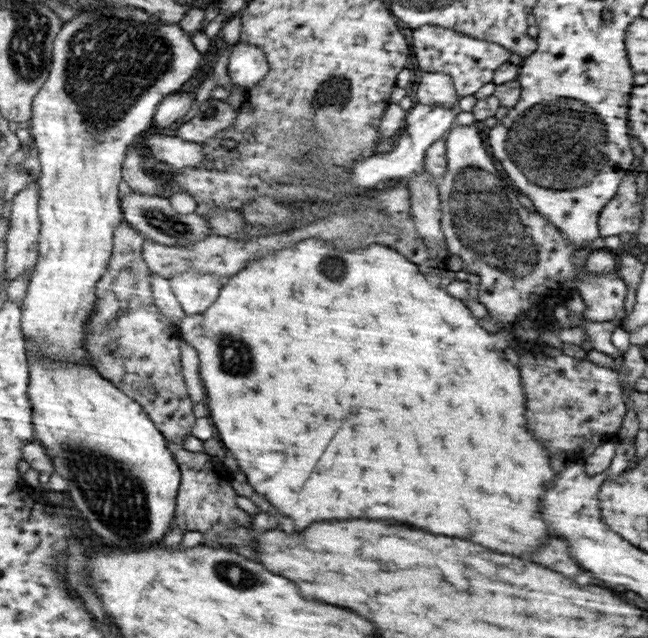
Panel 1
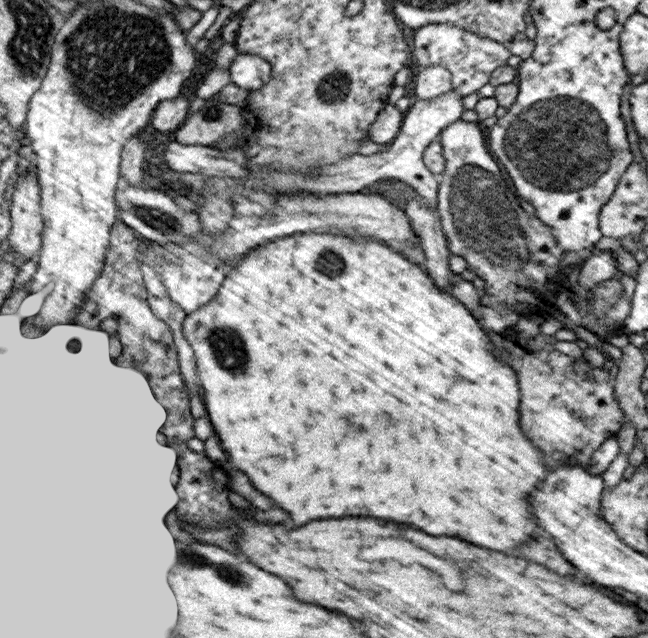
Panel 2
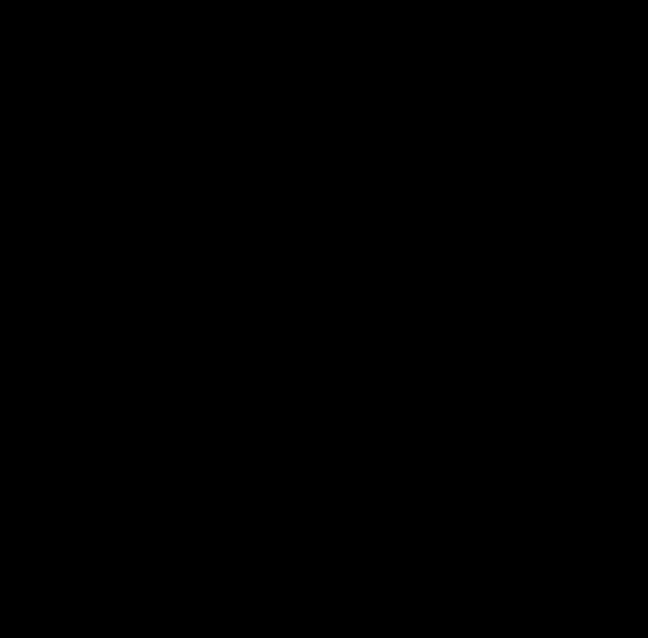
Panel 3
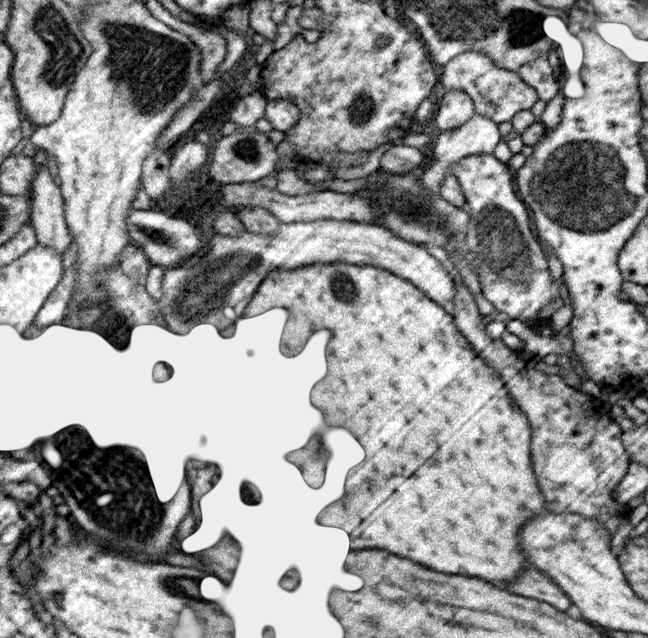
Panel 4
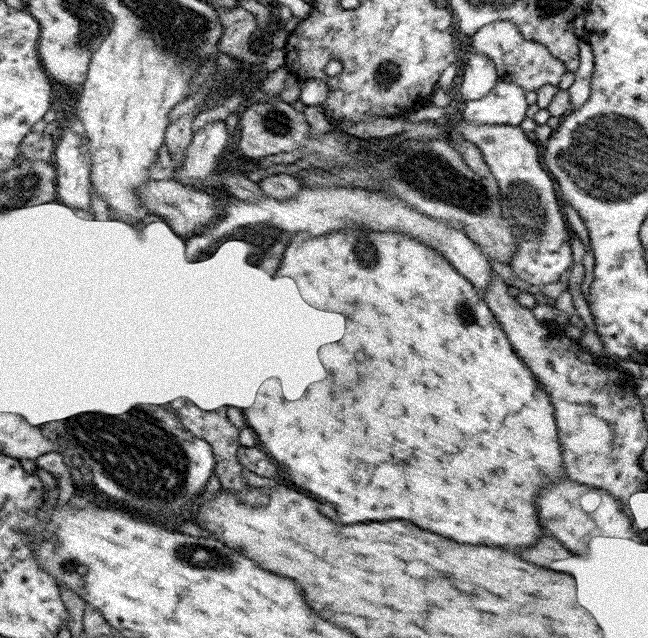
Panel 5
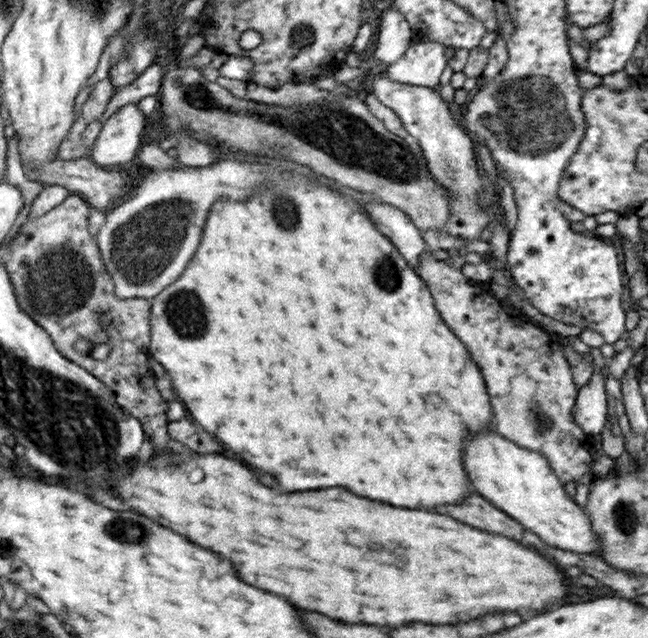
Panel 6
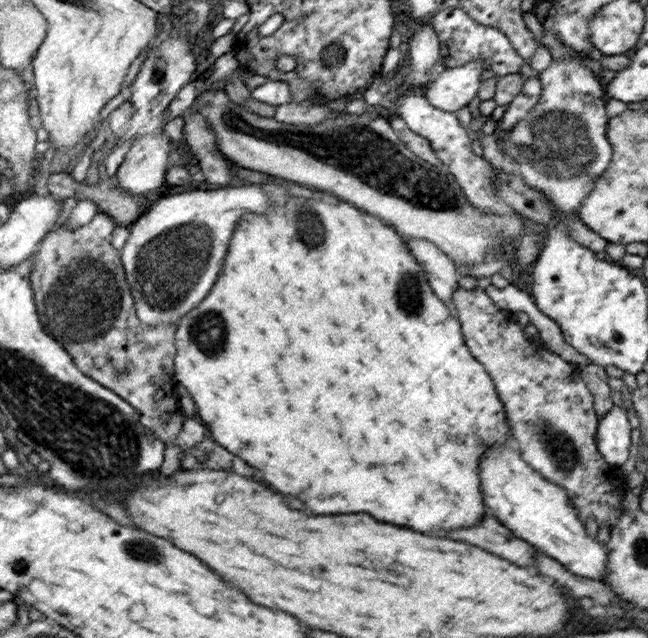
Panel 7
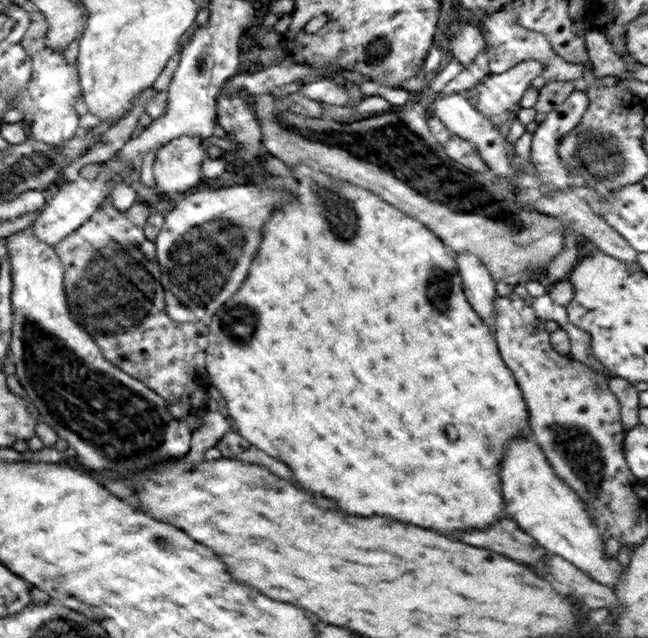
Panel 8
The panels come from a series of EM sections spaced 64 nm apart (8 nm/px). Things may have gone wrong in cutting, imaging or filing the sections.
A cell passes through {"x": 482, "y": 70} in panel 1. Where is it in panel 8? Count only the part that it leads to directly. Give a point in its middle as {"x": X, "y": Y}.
{"x": 510, "y": 43}

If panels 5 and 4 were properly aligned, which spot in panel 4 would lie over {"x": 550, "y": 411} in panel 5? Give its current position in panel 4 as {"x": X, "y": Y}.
{"x": 524, "y": 439}

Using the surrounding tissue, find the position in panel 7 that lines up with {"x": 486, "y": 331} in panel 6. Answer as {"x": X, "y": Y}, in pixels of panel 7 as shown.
{"x": 512, "y": 359}

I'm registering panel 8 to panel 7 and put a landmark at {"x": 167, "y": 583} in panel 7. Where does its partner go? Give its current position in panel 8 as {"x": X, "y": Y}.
{"x": 190, "y": 576}

